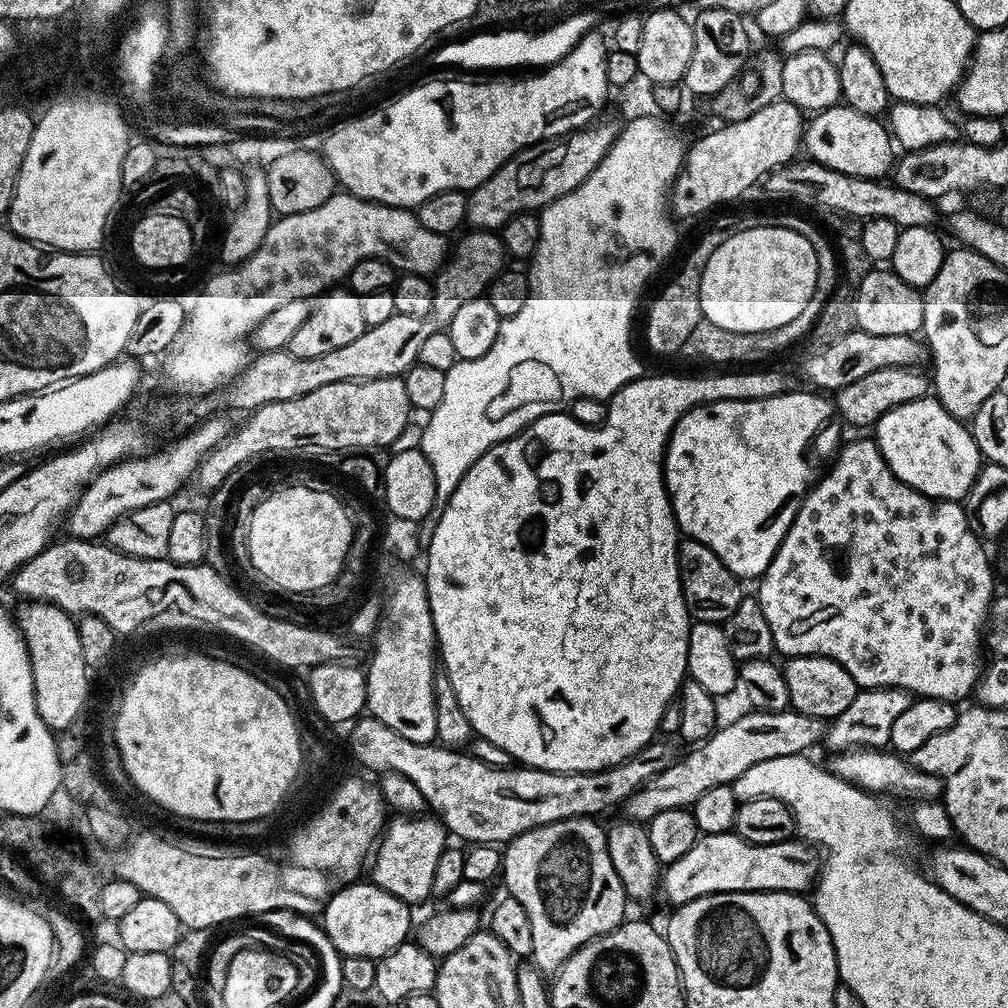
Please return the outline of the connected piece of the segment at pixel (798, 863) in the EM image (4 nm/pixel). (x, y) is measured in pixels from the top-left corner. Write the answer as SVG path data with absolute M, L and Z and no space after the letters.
M735 831L722 834L701 835L700 839L678 858L678 862L667 865L658 881L659 891L664 891L666 899L672 906L690 902L694 898L702 898L719 892L794 892L804 894L817 883L818 873L822 867L821 861L816 860L817 849L793 838L777 844L751 844L737 836Z

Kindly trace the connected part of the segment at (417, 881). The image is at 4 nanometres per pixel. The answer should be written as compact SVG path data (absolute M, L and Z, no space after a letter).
M396 814L387 821L378 841L372 864L371 883L394 894L409 906L417 906L433 895L434 869L446 847L446 829L439 820L428 814Z

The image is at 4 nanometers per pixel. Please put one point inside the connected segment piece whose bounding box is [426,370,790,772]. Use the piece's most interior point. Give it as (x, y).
(553, 581)

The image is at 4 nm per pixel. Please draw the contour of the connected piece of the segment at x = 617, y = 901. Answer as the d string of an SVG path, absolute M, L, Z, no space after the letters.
M579 816L566 818L562 822L550 822L546 826L532 828L509 840L502 852L502 880L507 895L518 898L522 902L526 914L530 914L530 926L534 933L534 950L530 957L545 974L555 974L560 967L586 942L595 936L604 936L614 931L619 924L625 923L624 884L614 870L614 862L610 862L608 853L608 833L596 818Z

